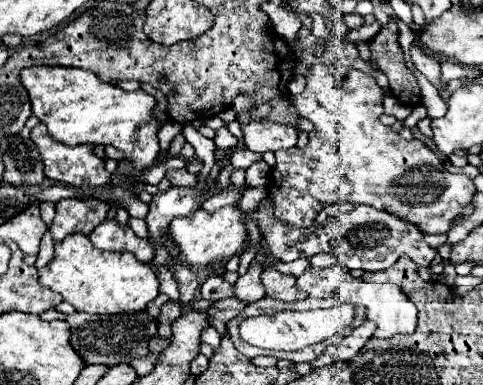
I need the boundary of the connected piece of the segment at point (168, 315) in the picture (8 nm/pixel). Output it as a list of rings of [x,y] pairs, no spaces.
[[[174,301],[164,303],[164,305],[162,305],[162,313],[160,313],[160,317],[158,317],[158,335],[160,335],[160,337],[170,337],[170,335],[172,335],[170,325],[172,325],[172,321],[176,321],[180,315],[182,315],[182,311],[180,311],[180,305],[178,305],[178,303],[174,303]]]

